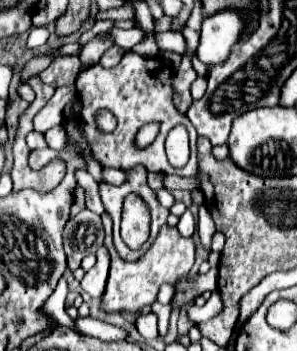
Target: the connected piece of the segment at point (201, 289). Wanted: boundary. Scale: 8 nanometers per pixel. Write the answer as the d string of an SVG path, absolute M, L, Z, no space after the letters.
M211 268L207 274L195 274L193 278L185 276L175 286L173 304L183 308L189 300L195 300L197 296L203 296L205 292L213 290L217 290L217 268Z

